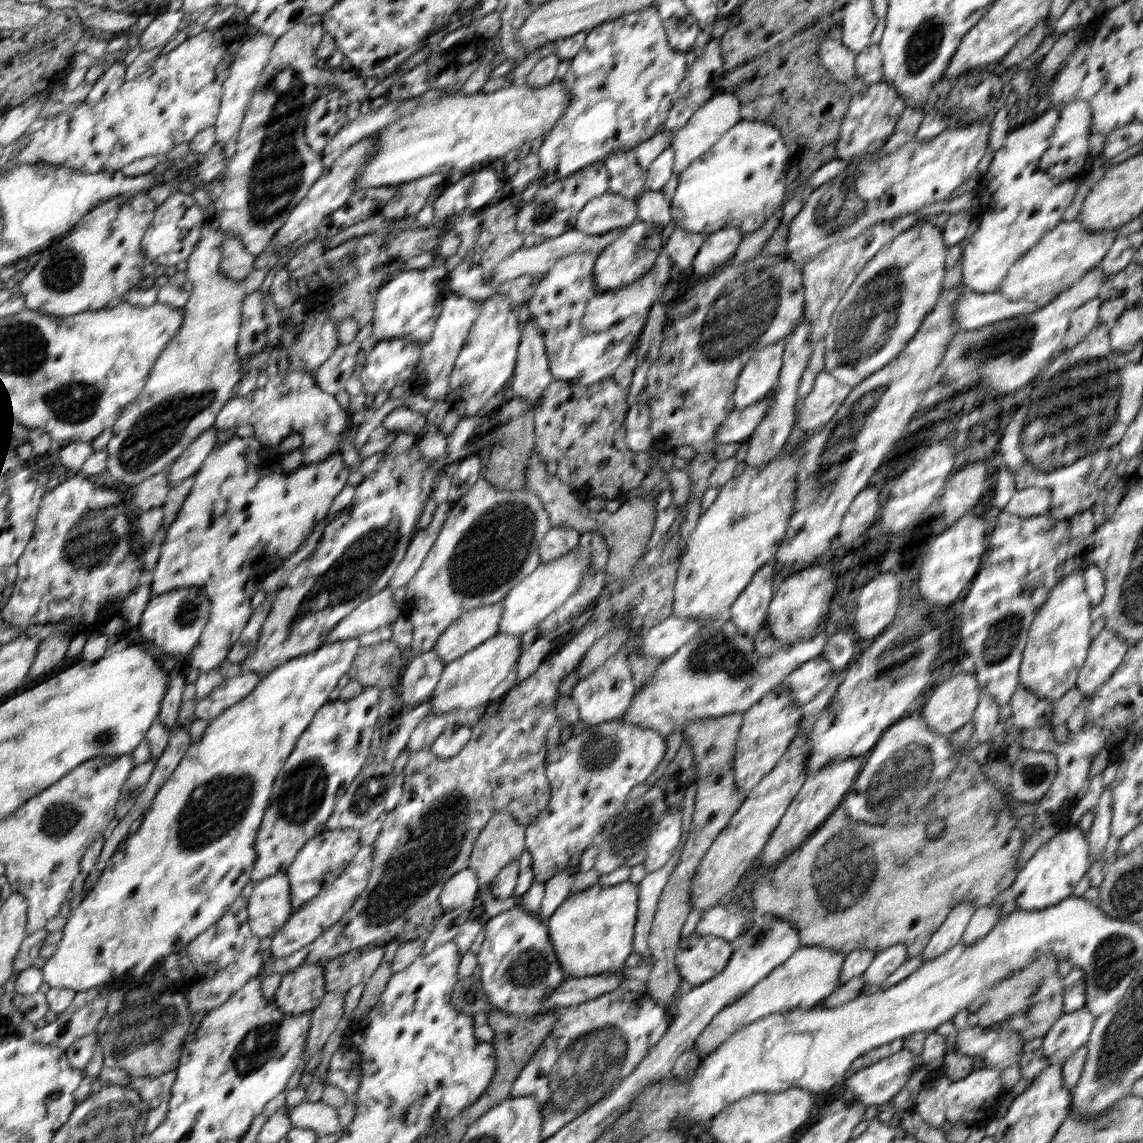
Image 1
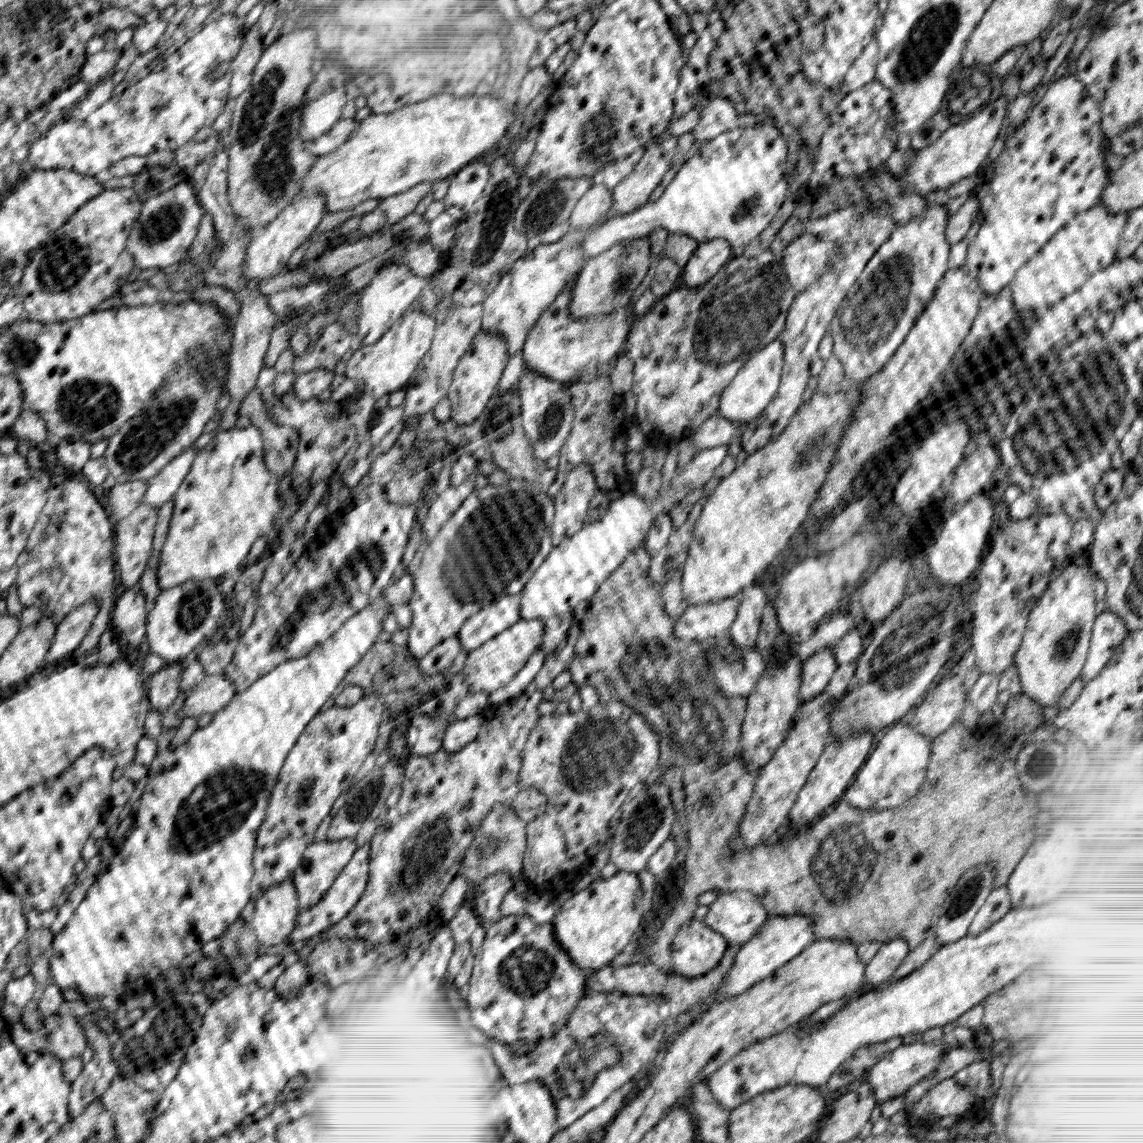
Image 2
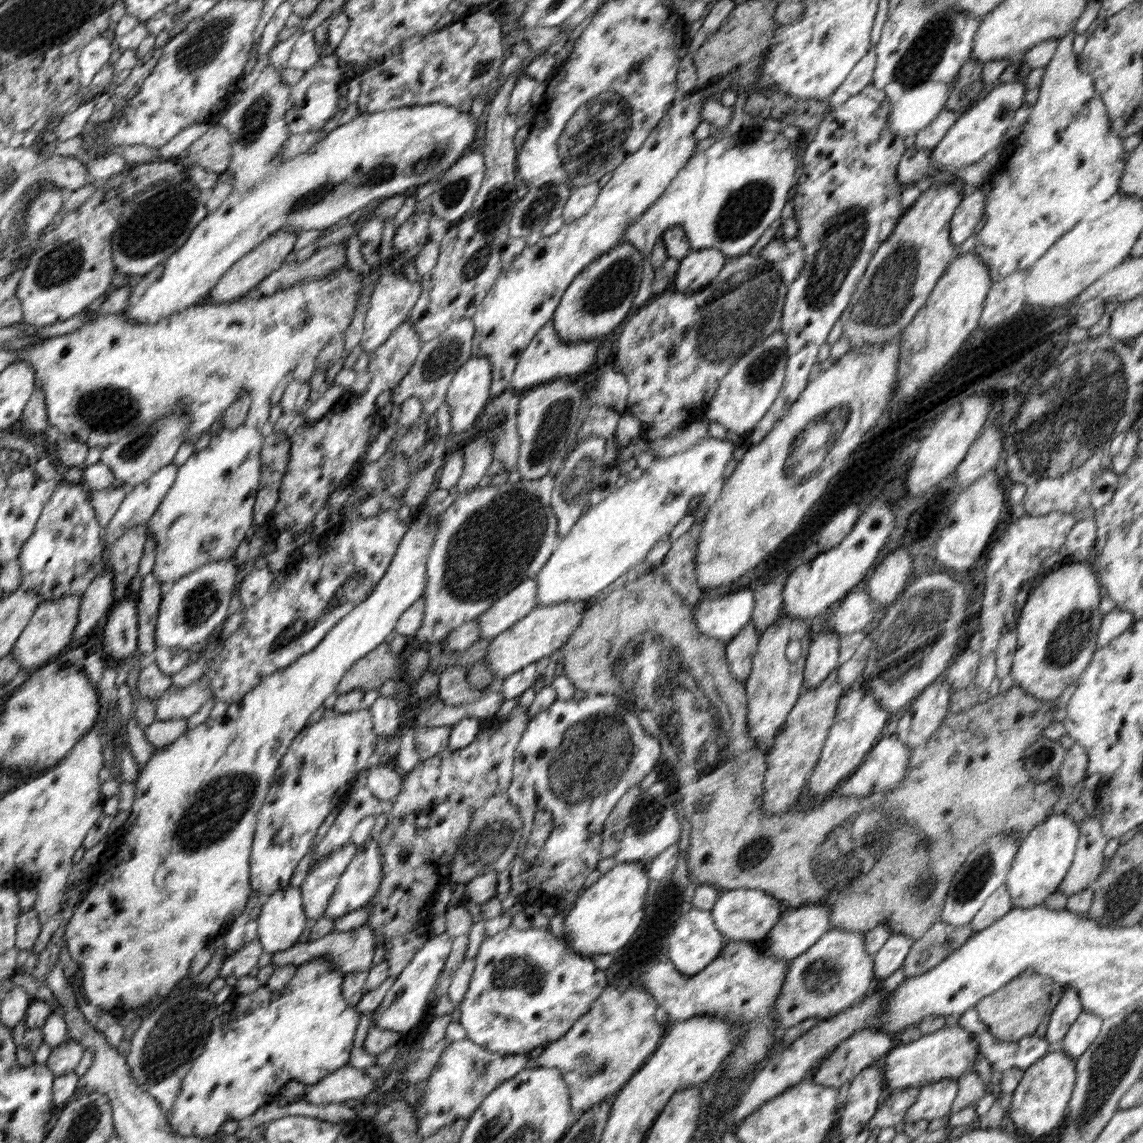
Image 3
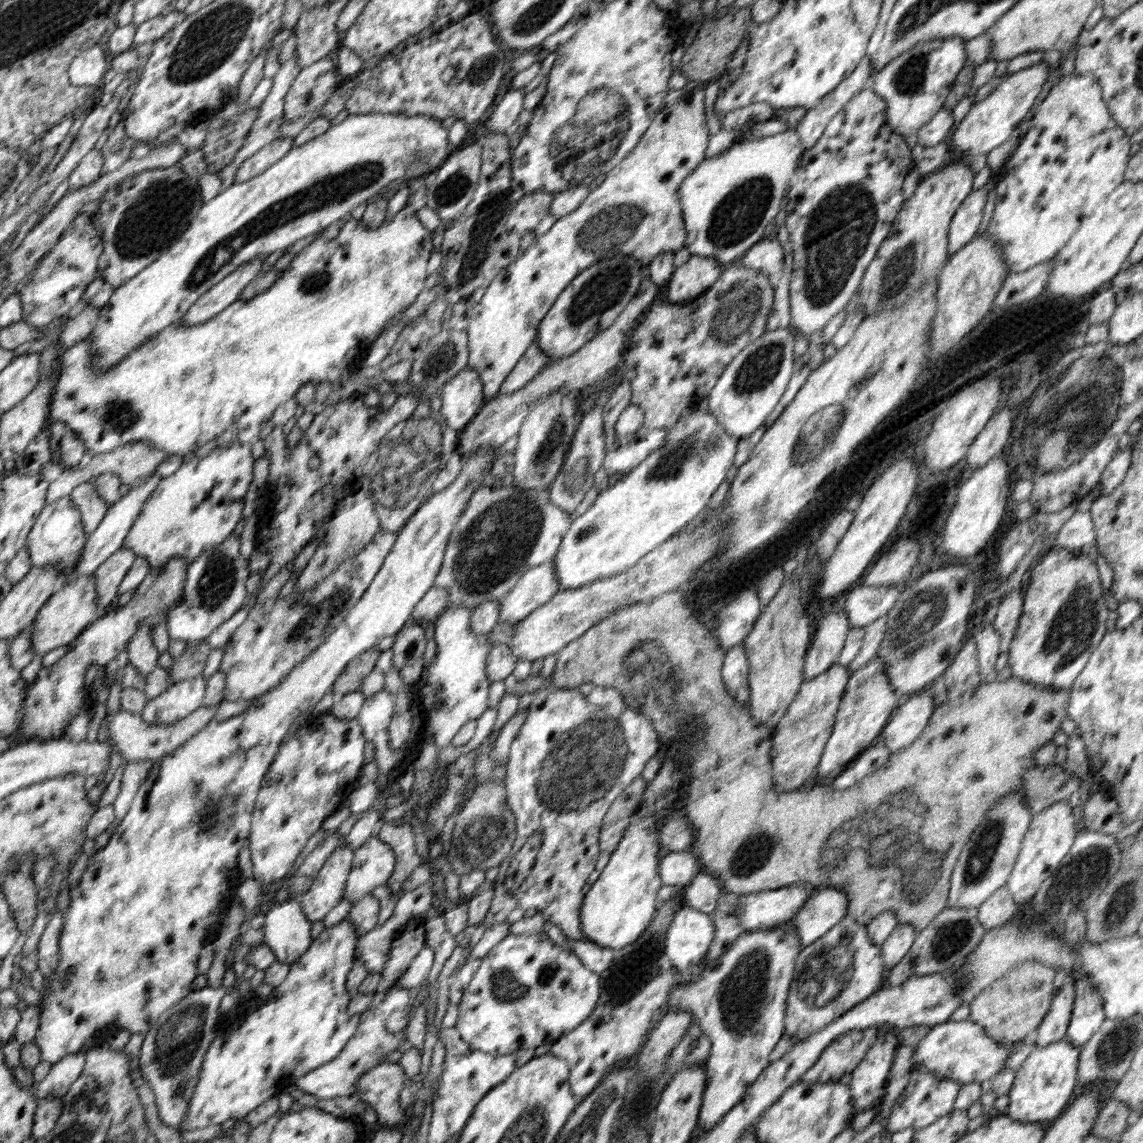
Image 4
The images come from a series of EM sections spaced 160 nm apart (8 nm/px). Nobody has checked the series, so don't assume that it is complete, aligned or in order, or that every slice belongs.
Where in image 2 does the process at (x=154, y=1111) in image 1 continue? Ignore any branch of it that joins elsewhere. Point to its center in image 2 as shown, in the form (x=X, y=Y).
(x=130, y=1106)

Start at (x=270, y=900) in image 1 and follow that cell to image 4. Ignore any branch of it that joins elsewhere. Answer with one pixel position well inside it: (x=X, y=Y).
(x=287, y=932)

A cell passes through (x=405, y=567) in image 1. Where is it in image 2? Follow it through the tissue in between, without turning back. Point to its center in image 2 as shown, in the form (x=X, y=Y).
(x=452, y=498)

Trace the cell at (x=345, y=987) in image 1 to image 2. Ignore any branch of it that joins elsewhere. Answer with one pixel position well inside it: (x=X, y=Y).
(x=336, y=961)

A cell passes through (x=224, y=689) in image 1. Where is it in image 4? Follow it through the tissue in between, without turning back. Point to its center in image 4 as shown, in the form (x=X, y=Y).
(x=182, y=699)

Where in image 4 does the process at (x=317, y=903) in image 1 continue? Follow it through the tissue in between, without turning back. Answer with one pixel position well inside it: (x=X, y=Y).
(x=373, y=864)

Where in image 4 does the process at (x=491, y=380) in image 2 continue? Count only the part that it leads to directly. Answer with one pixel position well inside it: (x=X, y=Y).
(x=461, y=400)

